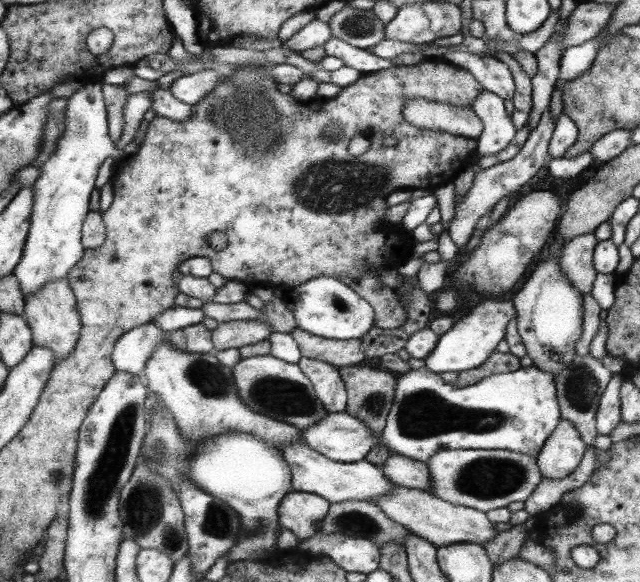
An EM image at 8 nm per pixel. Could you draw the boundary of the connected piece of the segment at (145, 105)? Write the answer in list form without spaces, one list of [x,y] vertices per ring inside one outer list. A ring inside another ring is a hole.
[[[149,80],[146,83],[148,83],[148,89],[130,94],[124,104],[124,127],[118,143],[114,144],[116,149],[121,150],[124,145],[132,141],[138,124],[143,120],[143,114],[152,107],[152,83]]]

